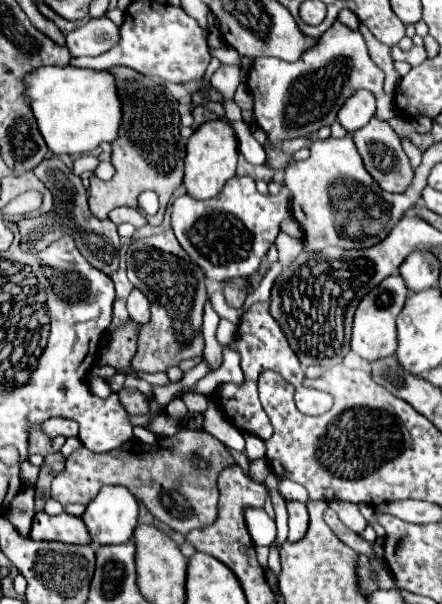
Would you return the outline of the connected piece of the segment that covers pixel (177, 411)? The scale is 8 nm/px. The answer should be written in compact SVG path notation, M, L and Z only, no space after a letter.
M174 398L174 400L168 404L166 412L168 412L168 416L174 416L176 420L182 420L182 416L186 416L186 414L188 414L188 410L184 408L184 404L182 404L182 400L180 400L180 398Z

